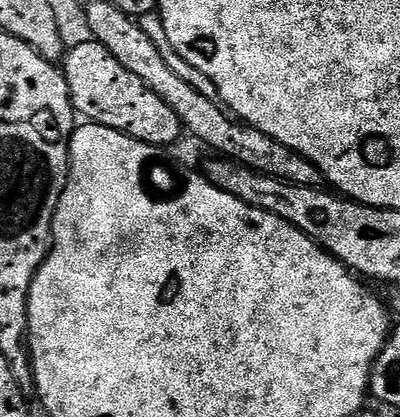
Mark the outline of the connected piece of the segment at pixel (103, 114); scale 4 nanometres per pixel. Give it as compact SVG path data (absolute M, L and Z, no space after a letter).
M90 40L67 49L62 61L62 71L66 78L66 86L70 90L72 106L85 121L101 124L110 130L118 130L138 142L153 144L155 148L167 149L186 129L178 114L158 98L158 94L130 74L106 46L97 40Z

